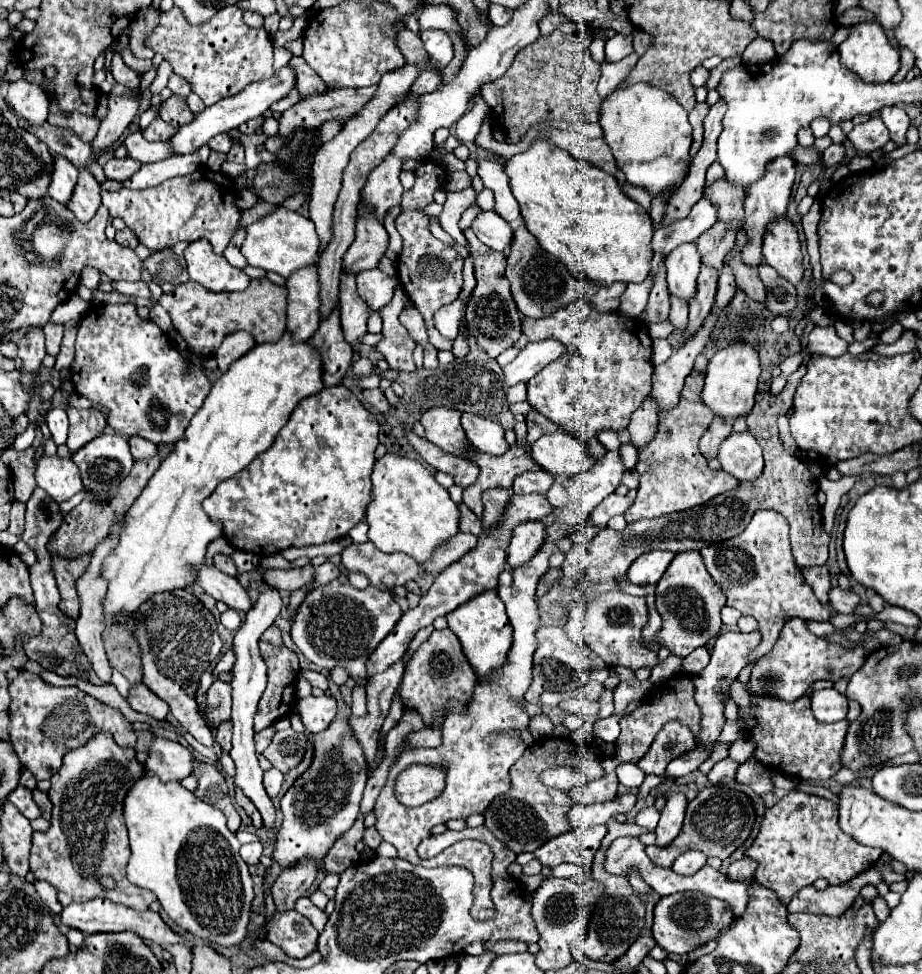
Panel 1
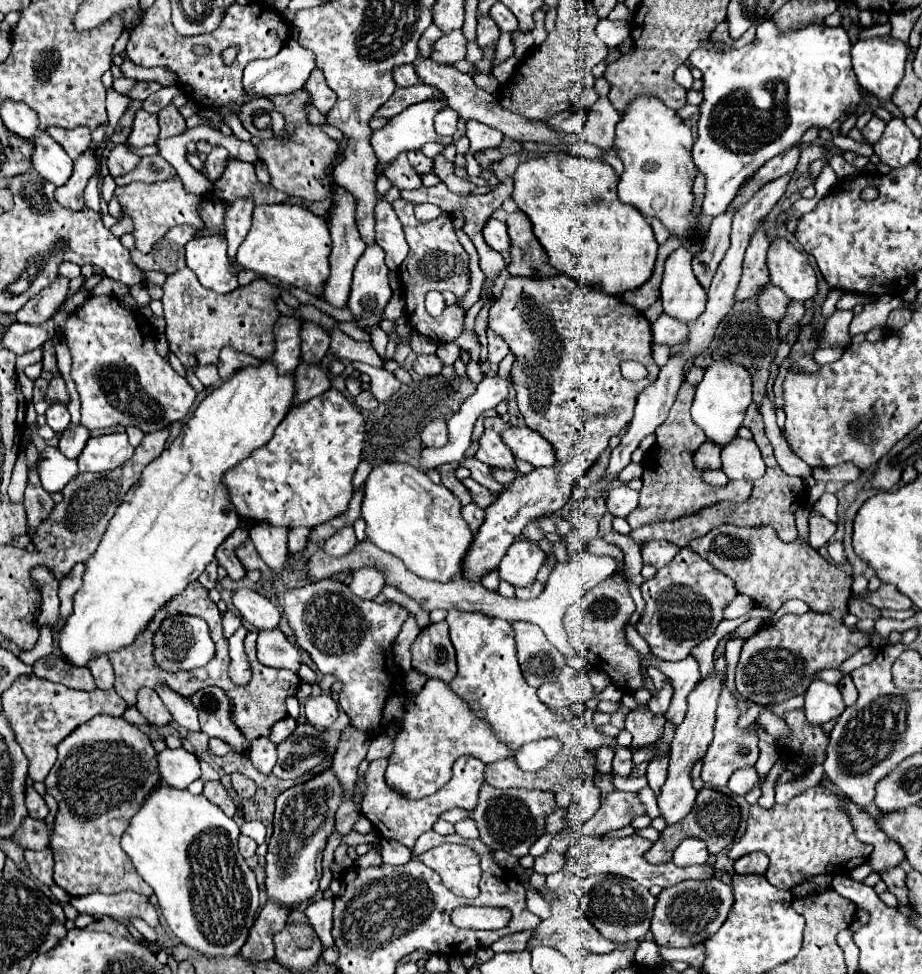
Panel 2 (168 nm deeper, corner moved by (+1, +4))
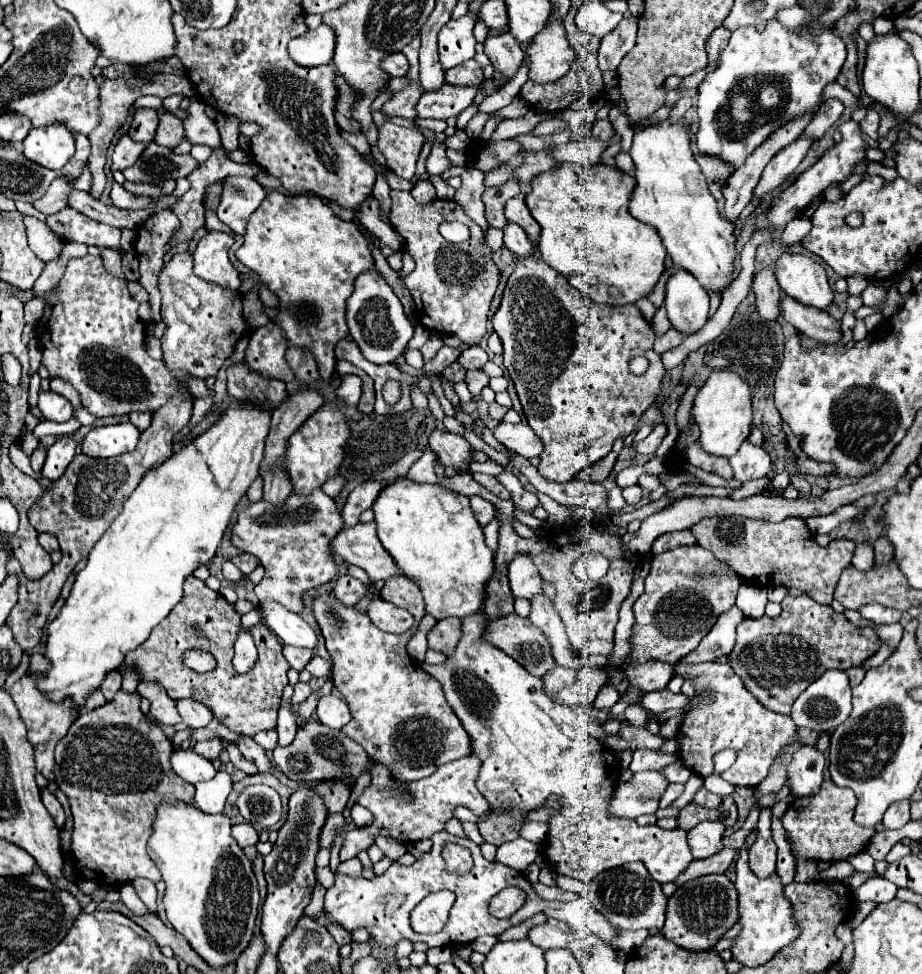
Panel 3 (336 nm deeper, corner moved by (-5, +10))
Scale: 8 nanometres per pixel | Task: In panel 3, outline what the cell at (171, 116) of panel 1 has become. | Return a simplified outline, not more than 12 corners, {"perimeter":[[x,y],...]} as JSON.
{"perimeter":[[160,111],[154,141],[176,147],[184,139],[184,123],[172,111]]}

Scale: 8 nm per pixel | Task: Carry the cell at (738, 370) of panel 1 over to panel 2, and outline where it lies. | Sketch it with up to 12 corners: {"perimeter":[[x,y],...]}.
{"perimeter":[[712,363],[696,387],[692,421],[724,447],[752,403],[750,373]]}

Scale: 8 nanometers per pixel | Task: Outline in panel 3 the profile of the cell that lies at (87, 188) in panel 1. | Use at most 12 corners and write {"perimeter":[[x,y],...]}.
{"perimeter":[[58,177],[34,207],[46,215],[68,207],[74,177]]}

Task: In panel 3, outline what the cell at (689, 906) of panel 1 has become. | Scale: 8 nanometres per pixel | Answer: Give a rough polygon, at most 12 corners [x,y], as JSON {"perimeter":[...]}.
{"perimeter":[[726,875],[680,885],[662,935],[706,951],[738,921]]}

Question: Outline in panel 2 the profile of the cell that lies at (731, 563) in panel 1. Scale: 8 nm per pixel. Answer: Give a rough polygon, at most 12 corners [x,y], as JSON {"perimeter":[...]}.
{"perimeter":[[720,525],[690,547],[760,607],[842,619],[852,575],[800,535]]}

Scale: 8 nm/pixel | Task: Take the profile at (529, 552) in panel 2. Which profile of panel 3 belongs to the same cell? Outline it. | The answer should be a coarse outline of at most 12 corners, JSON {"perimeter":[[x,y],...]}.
{"perimeter":[[528,553],[508,563],[516,597],[532,599],[542,577]]}

